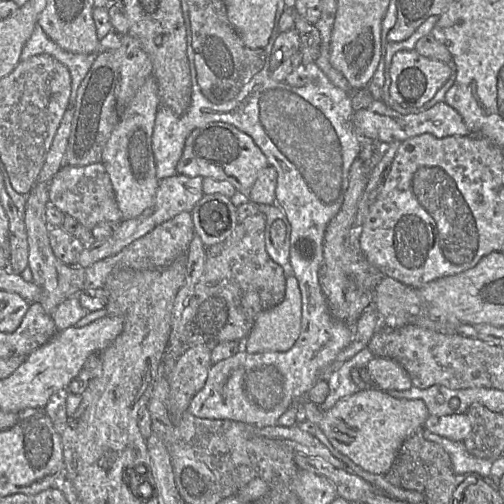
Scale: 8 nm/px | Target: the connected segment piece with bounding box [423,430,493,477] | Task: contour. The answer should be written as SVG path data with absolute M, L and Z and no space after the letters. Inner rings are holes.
M428 430L423 431L423 437L428 441L439 444L447 452L455 474L460 475L473 472L483 477L491 476L493 460L471 455L462 441L453 441Z

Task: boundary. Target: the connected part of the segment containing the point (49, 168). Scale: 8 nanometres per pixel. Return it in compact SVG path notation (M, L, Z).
M70 108L66 109L46 156L42 170L36 179L36 183L49 184L53 176L64 165L64 156L71 132L73 114L74 110Z

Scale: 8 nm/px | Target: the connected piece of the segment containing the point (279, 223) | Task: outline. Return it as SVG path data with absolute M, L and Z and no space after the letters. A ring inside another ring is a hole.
M258 204L259 212L266 217L265 248L271 259L279 264L286 275L294 275L290 262L291 225L283 212L276 204Z

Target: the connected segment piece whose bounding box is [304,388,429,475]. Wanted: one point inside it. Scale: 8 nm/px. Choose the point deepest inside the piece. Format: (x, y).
(369, 426)

